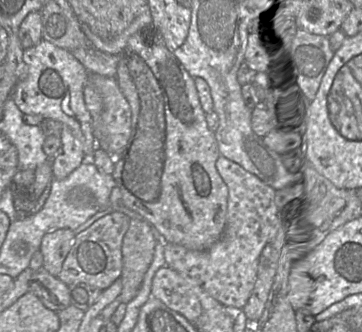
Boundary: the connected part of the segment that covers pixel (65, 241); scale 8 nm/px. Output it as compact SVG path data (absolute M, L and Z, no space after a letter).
M63 228L46 233L42 237L40 251L43 254L43 268L51 275L60 273L62 264L74 241L74 230Z

